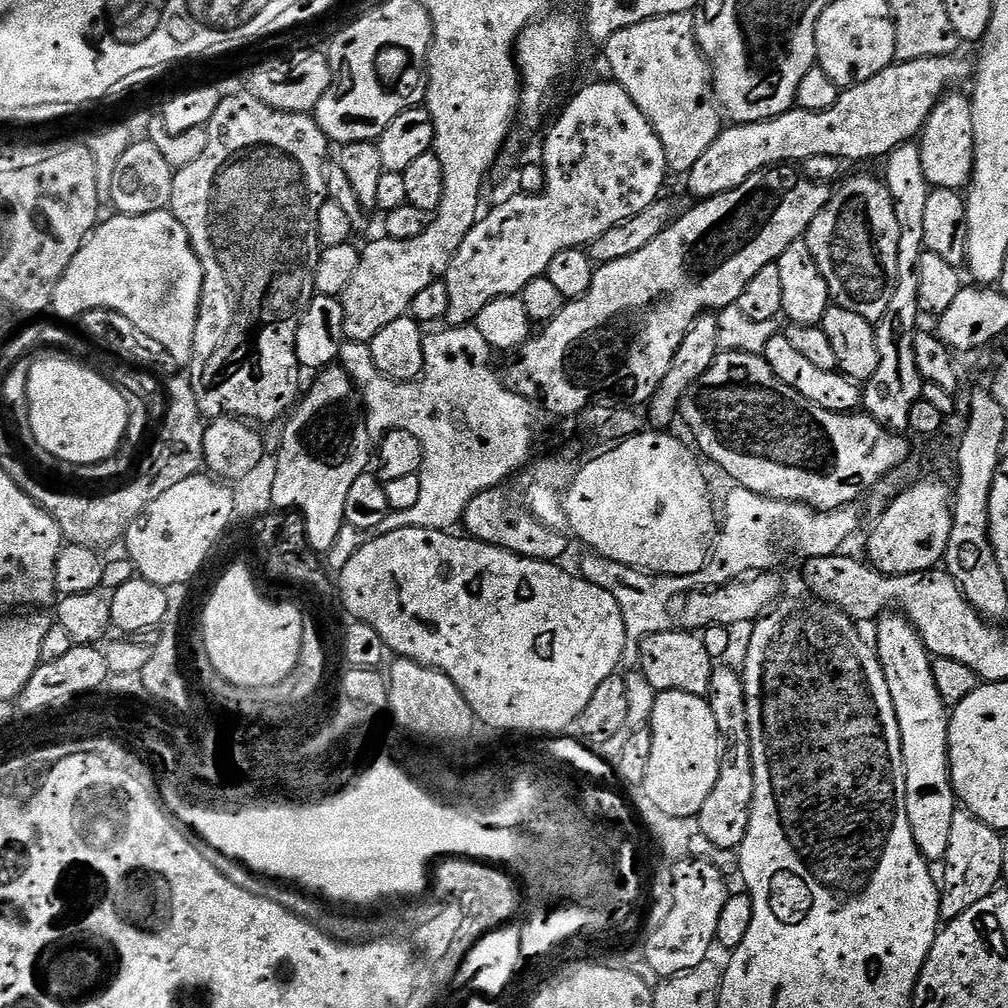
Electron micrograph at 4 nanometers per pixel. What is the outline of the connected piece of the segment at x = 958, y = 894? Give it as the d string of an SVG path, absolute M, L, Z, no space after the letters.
M958 810L950 822L950 846L942 861L944 880L940 884L940 918L947 922L966 914L970 906L982 902L991 892L997 891L1000 875L1004 872L1004 840L997 829L986 826L976 815Z

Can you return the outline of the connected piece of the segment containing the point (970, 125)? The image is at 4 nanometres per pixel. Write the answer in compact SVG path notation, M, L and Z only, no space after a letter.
M960 90L949 91L934 106L924 130L918 137L922 154L922 171L932 188L967 189L974 170L974 114L972 101Z

